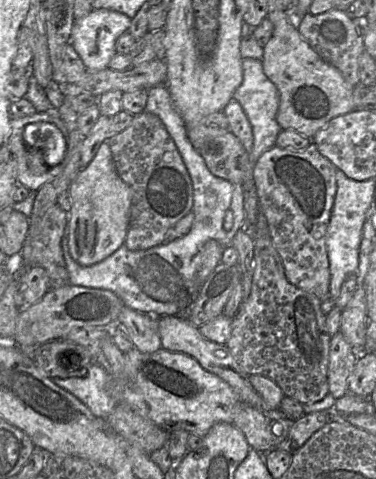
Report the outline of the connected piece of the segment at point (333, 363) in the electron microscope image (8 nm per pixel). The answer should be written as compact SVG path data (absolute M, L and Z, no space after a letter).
M340 332L331 337L327 376L329 393L336 400L348 392L348 379L359 355Z

